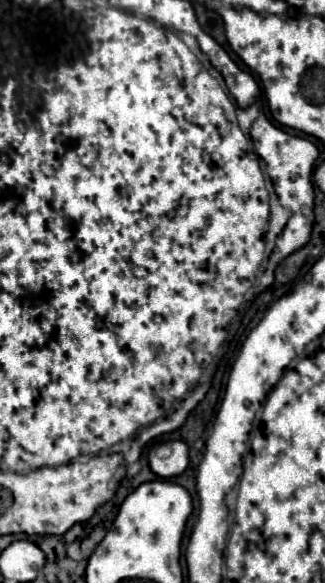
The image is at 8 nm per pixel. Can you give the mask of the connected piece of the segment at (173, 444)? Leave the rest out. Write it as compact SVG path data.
M171 440L149 450L149 466L161 478L173 478L189 466L189 448L181 440Z

